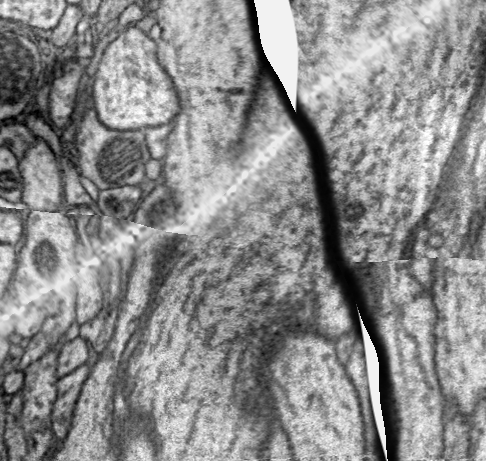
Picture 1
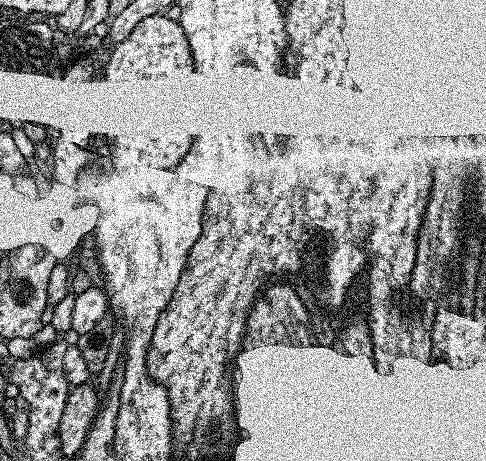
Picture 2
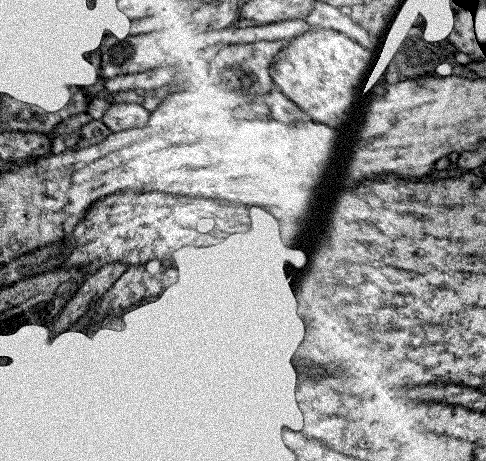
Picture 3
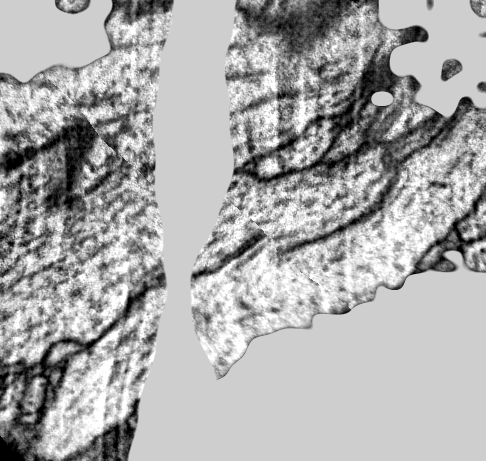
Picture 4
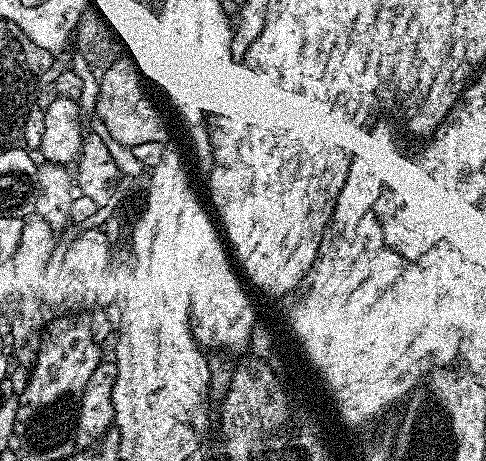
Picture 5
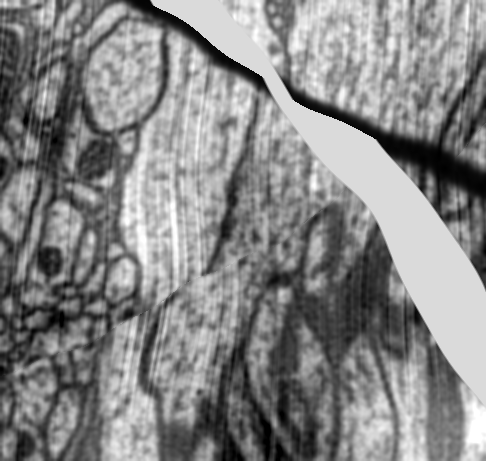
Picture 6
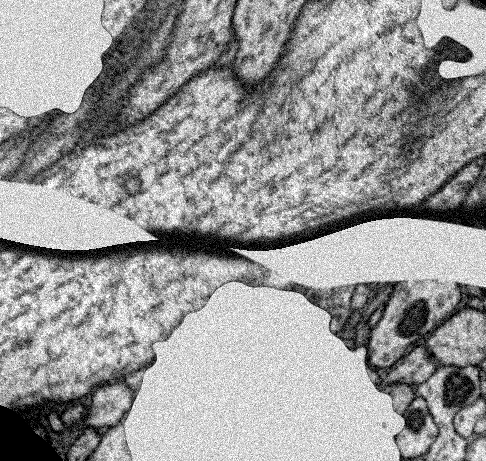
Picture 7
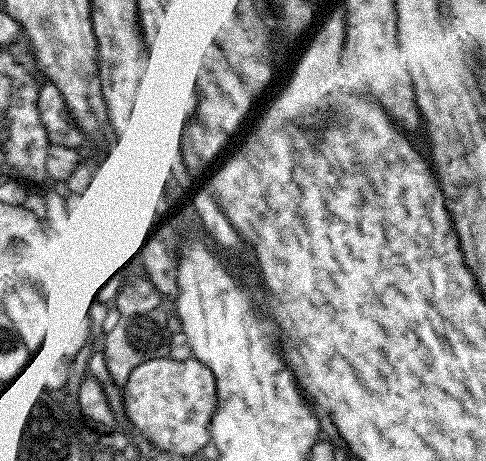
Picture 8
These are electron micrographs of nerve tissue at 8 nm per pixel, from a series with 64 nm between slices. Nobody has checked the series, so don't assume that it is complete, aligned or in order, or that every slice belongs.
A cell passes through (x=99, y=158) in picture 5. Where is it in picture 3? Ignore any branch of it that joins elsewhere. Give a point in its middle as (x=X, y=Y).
(x=241, y=70)

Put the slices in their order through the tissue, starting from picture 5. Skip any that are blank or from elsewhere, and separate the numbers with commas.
5, 4, 3, 6, 2, 8, 1, 7

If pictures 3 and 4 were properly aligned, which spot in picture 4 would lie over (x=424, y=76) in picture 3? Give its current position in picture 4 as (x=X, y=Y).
(x=112, y=439)

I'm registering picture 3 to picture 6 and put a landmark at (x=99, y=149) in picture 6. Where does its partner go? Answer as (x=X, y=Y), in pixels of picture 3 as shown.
(x=256, y=81)

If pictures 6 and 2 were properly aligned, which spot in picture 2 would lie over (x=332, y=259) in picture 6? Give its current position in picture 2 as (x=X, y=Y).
(x=331, y=257)

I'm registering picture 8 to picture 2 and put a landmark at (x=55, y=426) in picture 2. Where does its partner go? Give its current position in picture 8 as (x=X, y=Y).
(x=35, y=114)

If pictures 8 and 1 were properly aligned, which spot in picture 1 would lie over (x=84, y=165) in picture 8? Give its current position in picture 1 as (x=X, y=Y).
(x=91, y=348)

